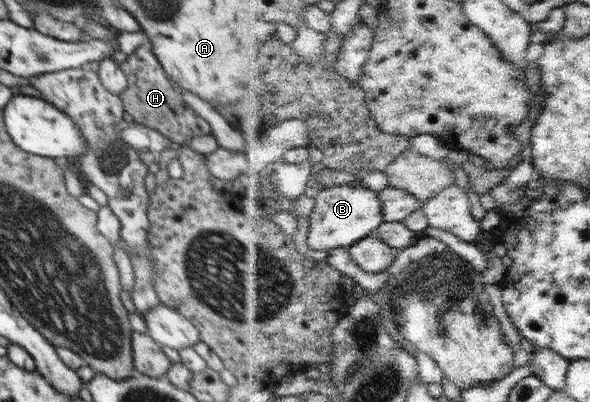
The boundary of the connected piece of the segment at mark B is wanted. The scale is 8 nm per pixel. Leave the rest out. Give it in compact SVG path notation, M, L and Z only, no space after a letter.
M344 184L325 188L316 198L315 212L310 216L308 243L318 251L351 248L364 238L376 234L384 224L386 218L383 204L379 189L365 184Z

